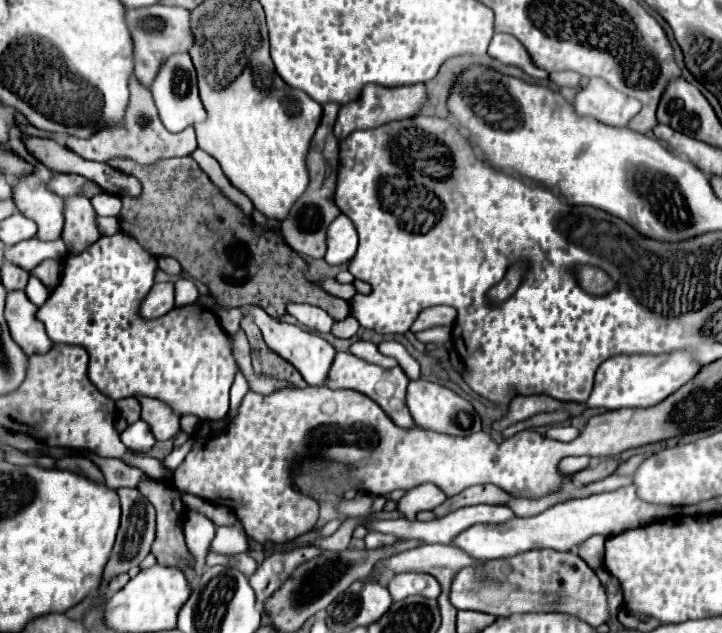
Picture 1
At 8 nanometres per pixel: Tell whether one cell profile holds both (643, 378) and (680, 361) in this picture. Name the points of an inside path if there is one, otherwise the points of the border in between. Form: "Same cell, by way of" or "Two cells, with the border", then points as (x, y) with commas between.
Same cell, by way of (647, 381)

